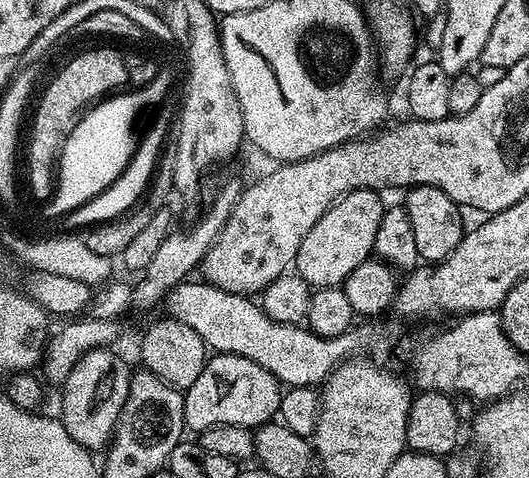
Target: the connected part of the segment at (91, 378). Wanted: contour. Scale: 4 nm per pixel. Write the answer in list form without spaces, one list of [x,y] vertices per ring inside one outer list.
[[[111,349],[90,351],[85,358],[77,361],[77,365],[73,365],[73,373],[69,373],[67,380],[61,384],[61,421],[69,437],[73,437],[77,445],[92,453],[102,452],[110,444],[115,433],[115,422],[121,417],[121,409],[131,388],[132,368],[127,368],[122,357],[113,352]]]

